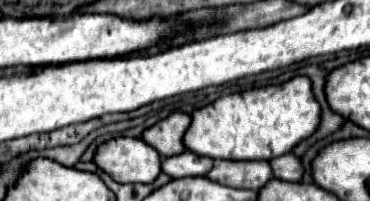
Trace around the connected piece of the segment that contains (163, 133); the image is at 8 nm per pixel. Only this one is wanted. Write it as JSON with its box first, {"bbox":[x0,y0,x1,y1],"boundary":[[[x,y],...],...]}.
{"bbox":[142,112,190,156],"boundary":[[[172,112],[168,118],[156,122],[154,126],[146,128],[142,132],[142,140],[158,150],[160,156],[174,156],[184,152],[182,144],[182,134],[186,132],[190,124],[190,116],[184,112]]]}

